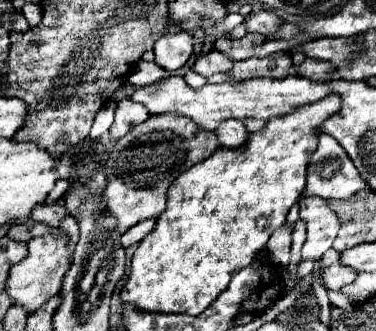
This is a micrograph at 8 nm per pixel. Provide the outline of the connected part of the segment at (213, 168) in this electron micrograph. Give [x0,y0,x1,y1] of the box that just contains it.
[120,96,340,314]

